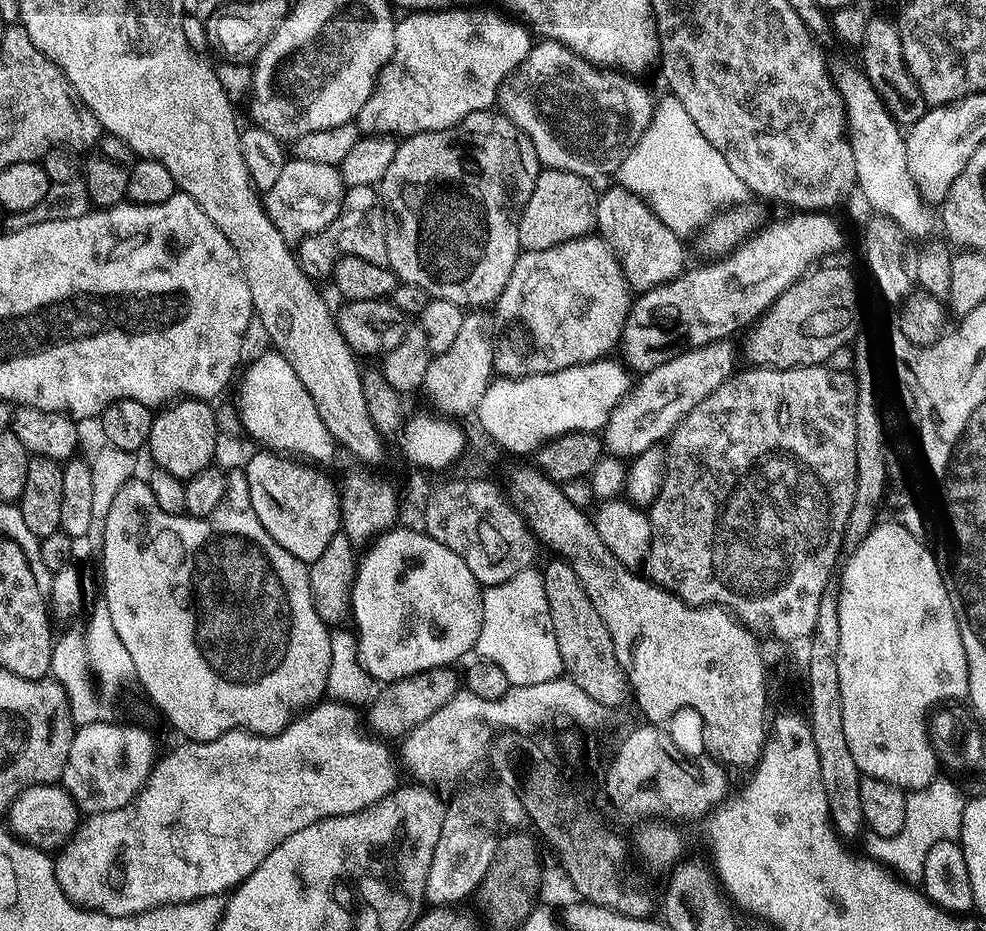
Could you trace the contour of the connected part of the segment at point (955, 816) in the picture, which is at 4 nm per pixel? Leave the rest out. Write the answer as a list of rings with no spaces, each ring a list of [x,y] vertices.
[[[943,778],[932,780],[928,787],[913,789],[905,795],[905,800],[906,819],[903,829],[888,839],[869,833],[865,837],[867,840],[864,846],[869,859],[886,867],[903,881],[916,884],[923,876],[928,850],[937,842],[959,839],[966,800],[954,780],[952,782]]]

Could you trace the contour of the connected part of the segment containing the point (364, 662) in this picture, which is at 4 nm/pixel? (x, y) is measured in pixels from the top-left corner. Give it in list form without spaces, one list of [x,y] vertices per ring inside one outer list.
[[[393,526],[387,531],[380,533],[367,545],[368,553],[361,555],[358,560],[358,567],[353,575],[350,585],[350,620],[356,623],[354,627],[354,655],[364,673],[367,676],[373,676],[375,680],[381,682],[391,682],[393,680],[401,680],[410,674],[418,674],[422,670],[430,670],[431,668],[447,668],[455,665],[455,660],[463,658],[467,652],[471,653],[476,646],[477,630],[480,628],[480,597],[482,595],[482,585],[474,578],[474,574],[470,574],[470,566],[466,566],[466,562],[462,562],[462,558],[458,558],[458,554],[454,554],[454,550],[450,550],[446,546],[442,546],[442,542],[438,542],[434,538],[430,538],[428,533],[423,530],[415,532],[412,528],[400,528],[401,526]]]

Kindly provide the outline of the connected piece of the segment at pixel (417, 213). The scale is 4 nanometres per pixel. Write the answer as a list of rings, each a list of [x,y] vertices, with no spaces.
[[[496,110],[470,114],[453,128],[403,137],[396,145],[394,162],[386,166],[386,174],[382,174],[378,185],[387,267],[395,272],[397,281],[422,286],[433,300],[461,306],[491,305],[502,294],[506,282],[510,282],[514,262],[520,257],[520,211],[541,171],[530,138]]]

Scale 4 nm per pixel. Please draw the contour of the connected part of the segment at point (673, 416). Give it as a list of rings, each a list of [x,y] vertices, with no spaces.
[[[731,339],[715,340],[700,348],[689,348],[662,362],[662,366],[643,373],[637,379],[640,381],[631,385],[628,395],[612,411],[608,423],[604,425],[603,447],[613,456],[635,458],[648,448],[667,441],[682,418],[686,418],[686,414],[690,414],[690,410],[694,410],[694,406],[698,406],[706,394],[714,394],[714,390],[727,385],[728,375],[736,364],[732,343]]]

